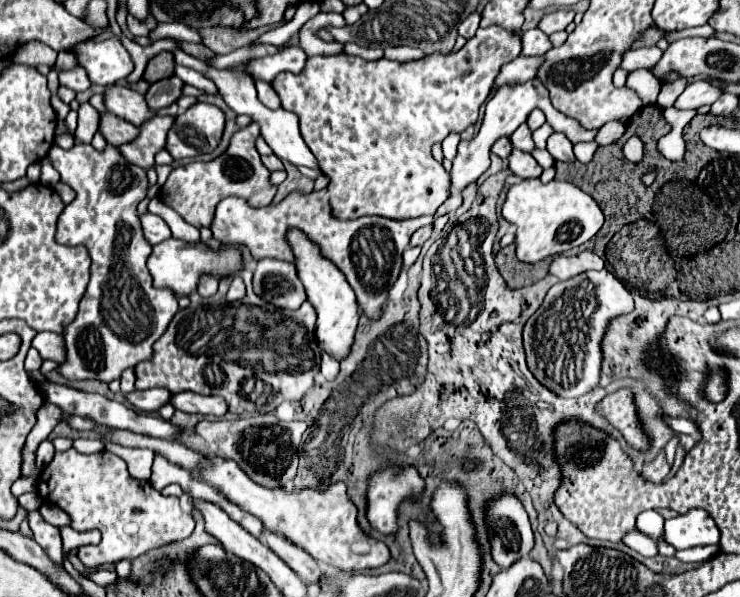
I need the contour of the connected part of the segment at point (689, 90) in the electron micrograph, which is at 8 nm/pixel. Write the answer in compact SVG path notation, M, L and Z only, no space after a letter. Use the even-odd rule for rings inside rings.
M699 80L699 82L691 82L685 90L683 90L683 94L677 98L677 102L675 102L675 108L701 108L701 106L705 106L705 104L713 104L719 96L723 94L723 90L721 88L715 88L713 84L709 84L709 82L703 82L703 80Z

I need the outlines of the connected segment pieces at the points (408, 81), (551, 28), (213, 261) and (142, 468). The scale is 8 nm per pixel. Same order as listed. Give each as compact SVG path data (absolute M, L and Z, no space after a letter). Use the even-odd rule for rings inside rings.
M489 26L487 30L479 28L477 34L473 38L467 40L467 44L461 50L453 50L449 54L427 54L419 60L411 60L411 62L397 62L397 60L373 60L367 62L363 58L357 56L349 56L349 54L335 54L335 56L313 56L307 58L307 68L301 70L299 74L291 74L291 72L283 72L277 74L277 78L271 82L273 90L279 94L281 98L281 106L289 112L295 112L299 116L299 124L301 124L301 134L309 146L309 150L315 154L315 158L319 160L319 168L321 172L329 178L329 196L331 196L331 208L333 214L337 218L359 218L365 214L377 214L377 216L385 216L385 218L395 218L395 220L405 220L405 218L417 218L423 214L435 214L435 210L441 206L441 202L447 200L447 186L449 186L449 172L443 170L443 166L439 162L435 162L435 158L431 156L431 148L433 144L441 142L447 134L451 132L463 132L467 126L475 124L479 118L479 108L481 104L489 98L491 92L491 84L495 80L495 76L499 74L501 66L511 62L513 58L517 58L521 54L521 38L509 34L507 30L499 28L499 26Z
M569 8L555 10L555 12L543 16L543 20L539 22L539 28L541 28L545 34L553 34L553 32L557 32L557 30L565 30L567 24L573 22L573 16L575 16L575 12L569 10Z
M169 238L153 246L153 252L147 260L147 268L153 276L153 286L171 288L177 296L183 296L183 294L191 294L197 290L197 280L201 272L211 272L213 276L221 278L225 274L237 274L243 268L243 264L241 264L241 256L237 250L225 250L217 254L211 248L207 248L203 242L187 244L183 240Z
M107 444L107 450L117 454L127 462L129 473L139 480L149 480L151 467L154 460L154 453L149 449L121 448L115 444Z

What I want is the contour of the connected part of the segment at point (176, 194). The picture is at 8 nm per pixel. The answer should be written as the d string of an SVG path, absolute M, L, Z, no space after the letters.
M253 120L249 126L237 130L231 136L227 150L211 162L191 162L185 166L177 166L171 170L165 186L159 192L163 204L173 208L187 224L195 228L209 228L215 218L215 206L227 196L241 196L253 208L269 206L277 186L271 184L271 172L259 158L255 148L255 140L259 136L259 124Z

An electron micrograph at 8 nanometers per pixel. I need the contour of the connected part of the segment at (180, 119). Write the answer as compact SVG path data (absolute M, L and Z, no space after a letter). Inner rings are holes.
M195 102L183 114L175 116L175 126L167 134L165 150L175 158L193 158L201 152L209 154L217 148L225 128L223 112L205 102Z

